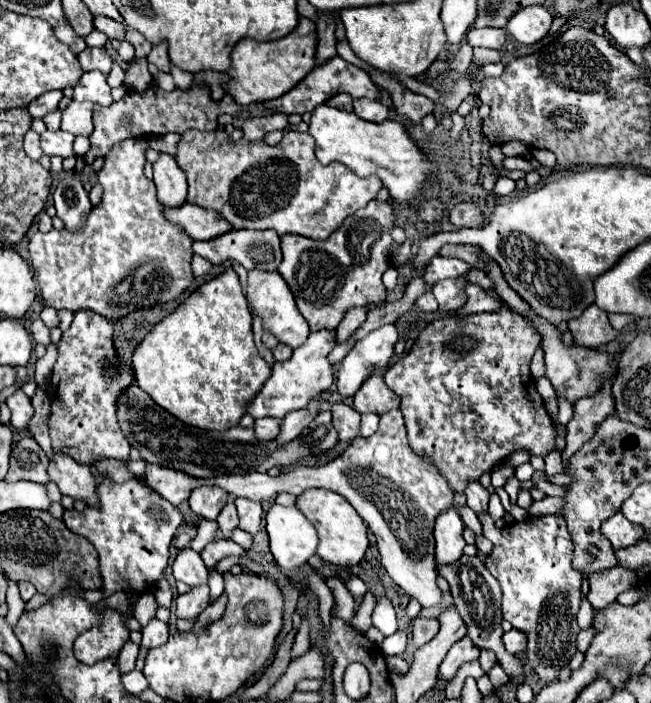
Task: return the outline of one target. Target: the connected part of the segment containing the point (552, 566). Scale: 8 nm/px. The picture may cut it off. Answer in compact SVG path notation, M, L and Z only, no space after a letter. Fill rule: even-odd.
M488 513L480 515L480 521L482 521L482 527L484 527L482 535L494 543L492 553L486 557L486 567L488 567L488 571L498 579L498 583L500 583L500 587L502 587L502 617L504 617L506 621L510 621L514 629L526 633L526 637L528 637L528 647L526 647L526 661L528 661L528 665L536 671L536 675L538 675L544 683L552 683L552 681L558 679L558 673L560 673L564 667L568 667L572 655L578 651L578 647L576 647L576 635L580 633L580 627L578 627L578 623L576 623L576 613L578 613L580 603L582 603L582 575L580 575L576 569L572 569L572 539L570 539L570 533L568 533L568 529L566 529L566 521L560 519L560 515L544 515L544 517L540 517L540 519L528 517L524 523L510 523L510 525L506 525L504 529L496 529L494 523L492 523L492 517L490 517Z

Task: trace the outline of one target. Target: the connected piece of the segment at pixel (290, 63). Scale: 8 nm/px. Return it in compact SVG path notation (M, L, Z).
M300 17L298 27L282 39L258 43L258 41L246 37L240 43L236 43L236 47L230 53L232 63L230 63L230 69L226 71L228 81L222 87L240 105L278 99L280 95L288 93L296 83L300 83L314 69L316 41L318 41L316 25L314 25L314 21L310 21L306 17Z

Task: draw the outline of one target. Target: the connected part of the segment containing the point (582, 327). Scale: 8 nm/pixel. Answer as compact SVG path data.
M594 303L580 317L572 319L568 327L574 335L574 343L582 347L596 349L618 337L618 331L608 321L608 313L596 307Z

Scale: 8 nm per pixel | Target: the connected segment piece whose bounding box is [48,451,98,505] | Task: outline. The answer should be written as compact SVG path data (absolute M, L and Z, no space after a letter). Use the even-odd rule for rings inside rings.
M52 451L50 465L48 465L50 481L54 481L60 491L72 499L84 499L88 505L96 505L96 481L90 475L88 465L76 463L70 455L60 455Z

